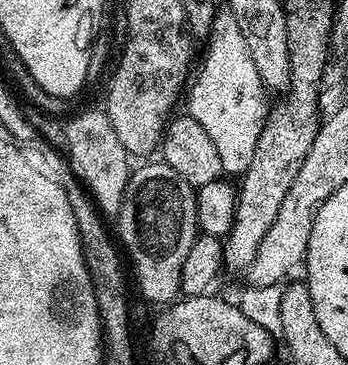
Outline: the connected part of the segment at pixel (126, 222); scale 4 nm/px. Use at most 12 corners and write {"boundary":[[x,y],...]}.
{"boundary":[[163,160],[129,172],[115,232],[150,304],[181,292],[193,185]]}

